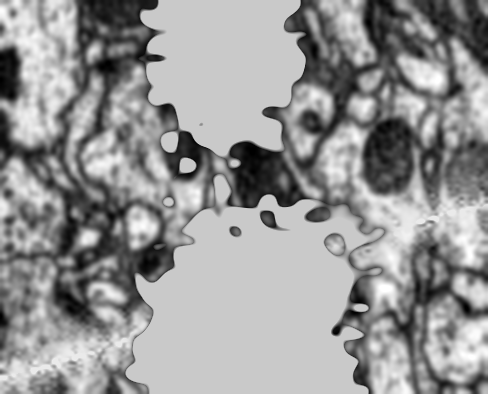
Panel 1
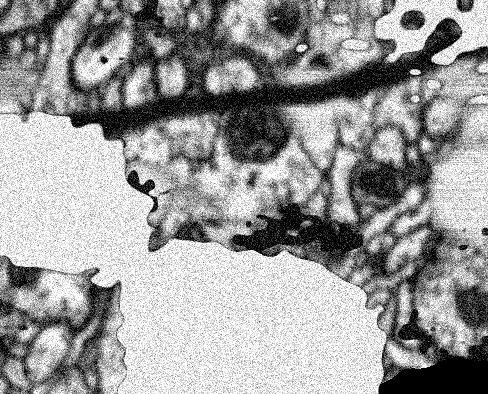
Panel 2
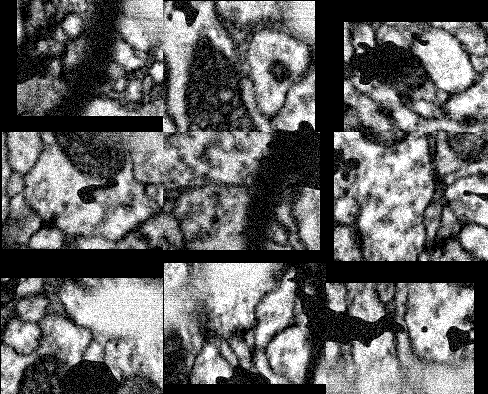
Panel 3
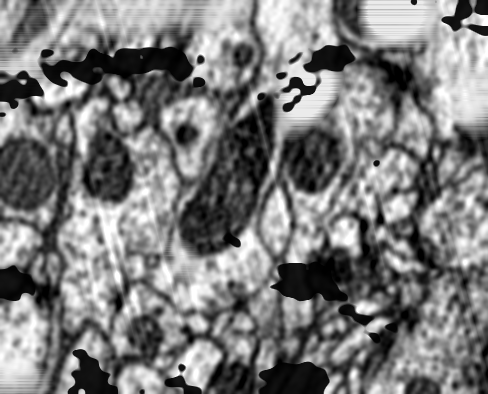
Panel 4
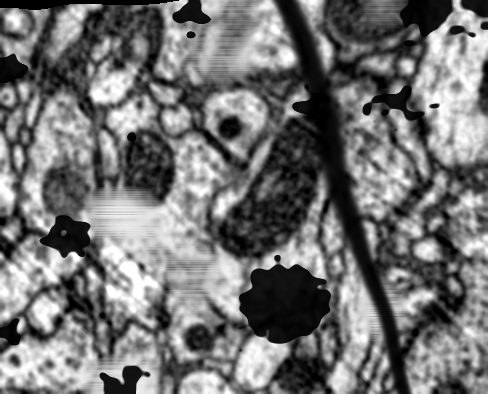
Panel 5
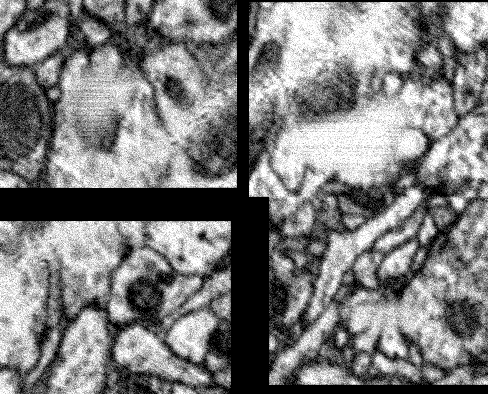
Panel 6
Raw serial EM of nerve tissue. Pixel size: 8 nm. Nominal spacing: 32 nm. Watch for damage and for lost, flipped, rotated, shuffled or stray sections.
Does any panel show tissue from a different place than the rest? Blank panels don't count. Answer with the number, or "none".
none

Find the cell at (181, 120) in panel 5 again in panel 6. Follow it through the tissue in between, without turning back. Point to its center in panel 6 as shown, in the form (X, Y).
(107, 61)

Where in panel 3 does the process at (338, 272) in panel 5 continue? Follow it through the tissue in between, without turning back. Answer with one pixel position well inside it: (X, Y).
(15, 186)

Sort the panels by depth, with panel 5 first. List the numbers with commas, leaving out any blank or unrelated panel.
5, 1, 3, 4, 2, 6

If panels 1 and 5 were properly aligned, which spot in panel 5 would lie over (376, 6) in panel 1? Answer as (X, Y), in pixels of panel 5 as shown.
(145, 23)

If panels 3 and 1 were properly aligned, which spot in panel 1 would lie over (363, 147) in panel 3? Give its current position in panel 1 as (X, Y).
(369, 198)

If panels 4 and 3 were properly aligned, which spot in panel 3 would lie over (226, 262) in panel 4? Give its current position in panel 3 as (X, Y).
(72, 182)

